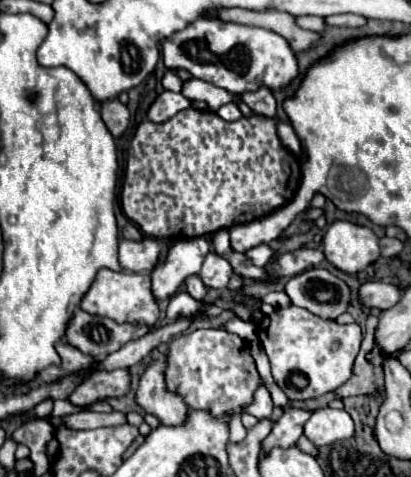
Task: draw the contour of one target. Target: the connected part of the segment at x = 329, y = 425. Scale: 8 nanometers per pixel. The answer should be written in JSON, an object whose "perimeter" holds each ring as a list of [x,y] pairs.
{"perimeter":[[[318,409],[304,425],[304,435],[318,447],[350,439],[354,435],[354,421],[344,409]]]}

